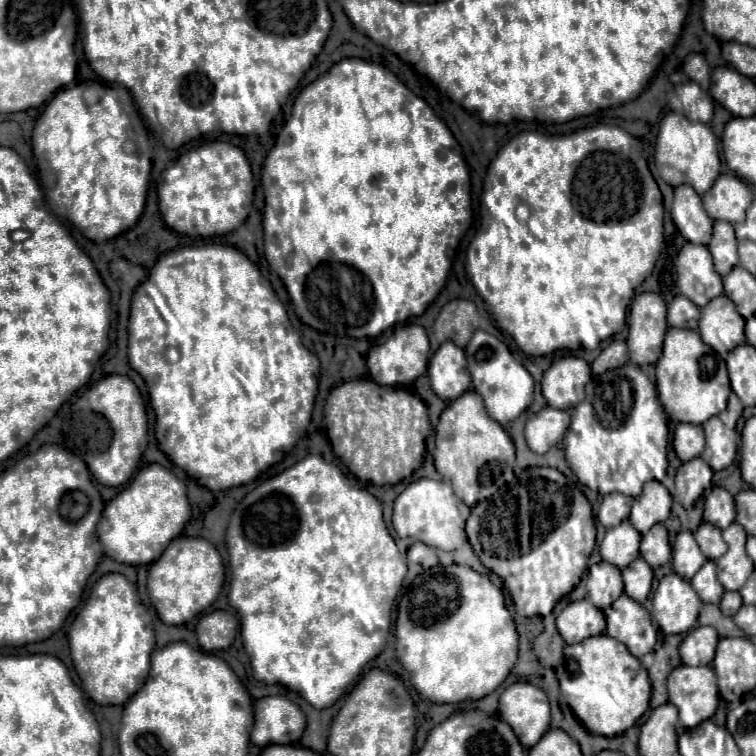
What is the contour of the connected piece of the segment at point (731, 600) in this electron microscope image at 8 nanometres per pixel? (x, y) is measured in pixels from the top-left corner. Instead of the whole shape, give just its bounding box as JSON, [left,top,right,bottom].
[719,592,741,616]

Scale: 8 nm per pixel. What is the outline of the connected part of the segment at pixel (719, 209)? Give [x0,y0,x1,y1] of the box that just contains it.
[703,174,753,222]

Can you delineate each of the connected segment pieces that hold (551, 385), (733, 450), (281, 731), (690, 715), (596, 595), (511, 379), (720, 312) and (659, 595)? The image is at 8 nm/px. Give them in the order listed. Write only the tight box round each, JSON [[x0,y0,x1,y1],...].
[[541,356,591,408],[701,416,737,470],[251,696,305,746],[667,665,719,728],[587,562,623,608],[465,330,533,426],[699,294,745,354],[651,574,703,634]]

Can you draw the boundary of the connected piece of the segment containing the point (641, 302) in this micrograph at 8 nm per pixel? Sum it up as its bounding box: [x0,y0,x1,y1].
[629,292,667,366]

